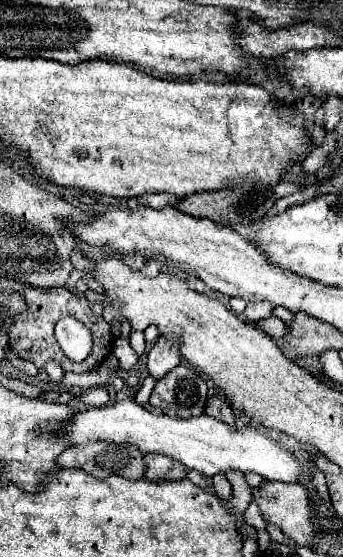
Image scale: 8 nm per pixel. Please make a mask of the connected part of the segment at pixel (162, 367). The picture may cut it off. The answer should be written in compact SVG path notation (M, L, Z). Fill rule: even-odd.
M160 336L146 356L146 368L154 380L160 380L168 370L180 364L180 350L174 342Z

